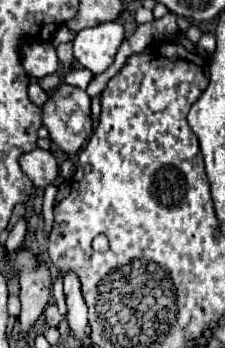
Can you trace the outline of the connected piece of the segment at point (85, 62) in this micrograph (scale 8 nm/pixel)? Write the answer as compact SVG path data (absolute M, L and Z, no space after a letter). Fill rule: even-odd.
M103 22L95 28L85 28L77 32L73 40L75 60L93 74L105 72L113 62L123 38L125 30L119 22Z

